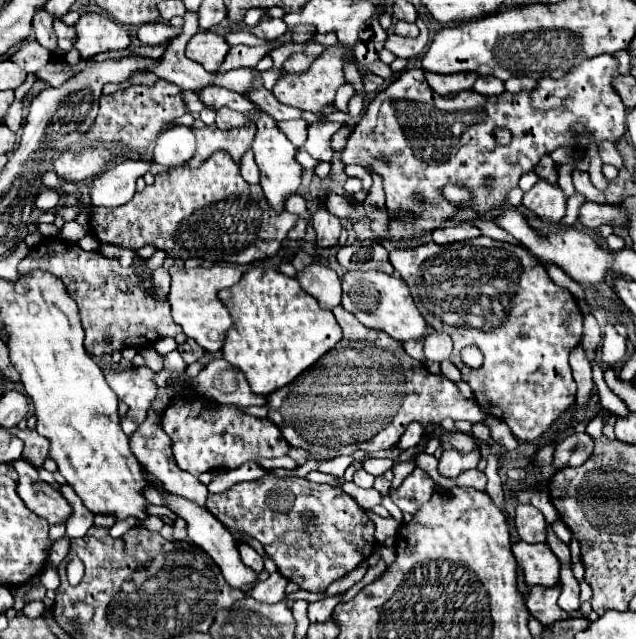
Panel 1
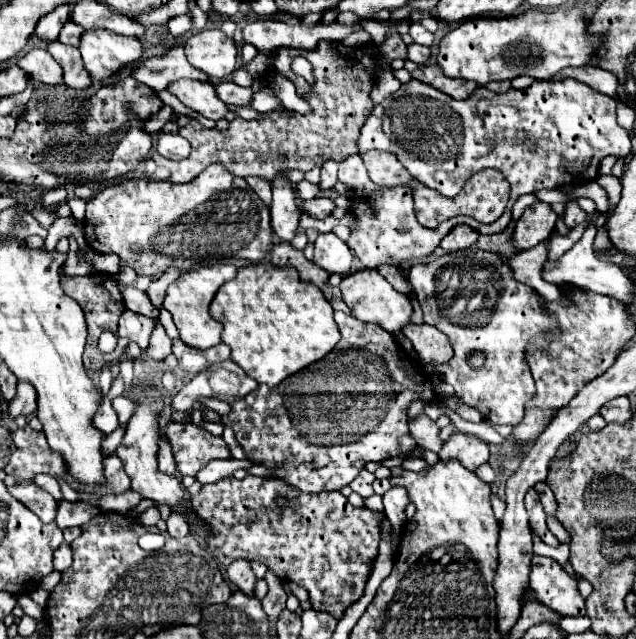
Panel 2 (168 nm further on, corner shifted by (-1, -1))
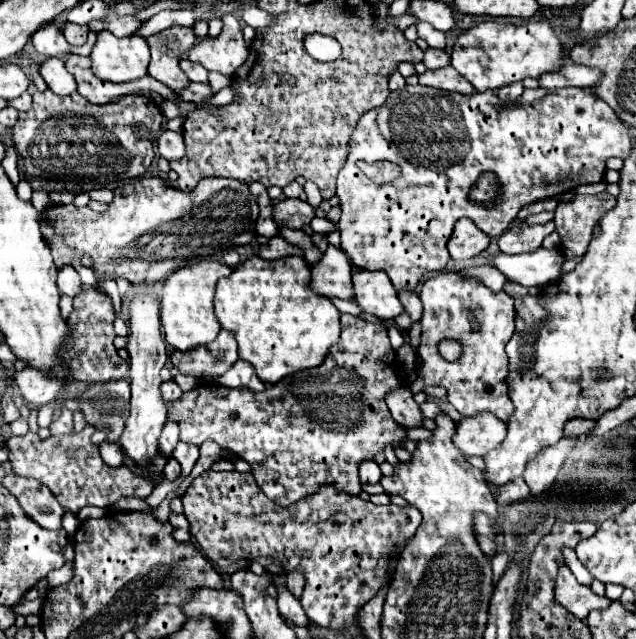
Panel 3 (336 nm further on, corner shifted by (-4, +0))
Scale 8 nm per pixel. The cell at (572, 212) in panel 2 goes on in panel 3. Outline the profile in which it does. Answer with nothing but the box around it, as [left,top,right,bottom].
[554,193,615,257]

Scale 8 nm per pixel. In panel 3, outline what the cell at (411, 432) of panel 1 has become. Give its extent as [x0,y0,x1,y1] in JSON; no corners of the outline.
[410,271,516,423]

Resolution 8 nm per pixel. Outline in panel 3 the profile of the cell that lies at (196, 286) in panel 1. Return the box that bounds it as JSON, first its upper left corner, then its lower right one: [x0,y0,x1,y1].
[160,261,232,351]

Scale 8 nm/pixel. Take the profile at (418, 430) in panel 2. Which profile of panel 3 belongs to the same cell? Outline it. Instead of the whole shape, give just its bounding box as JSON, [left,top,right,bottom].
[388,387,424,429]

